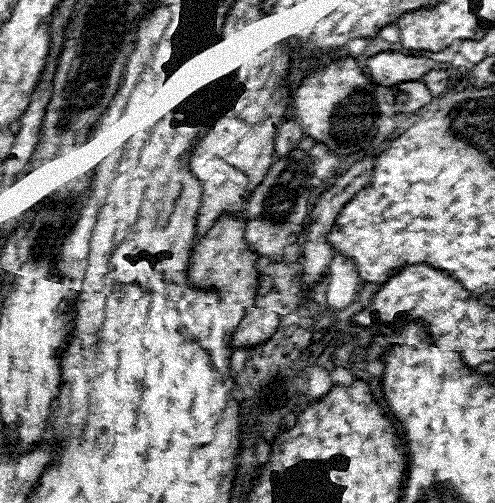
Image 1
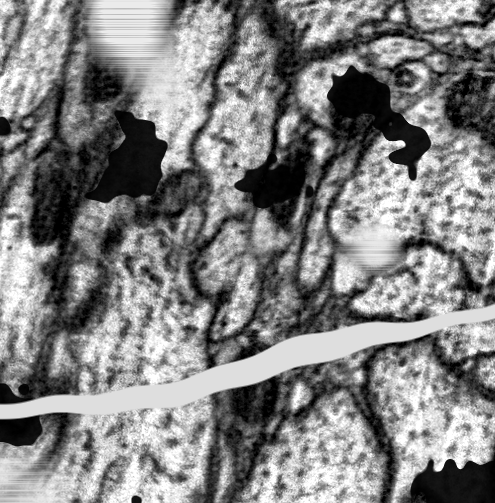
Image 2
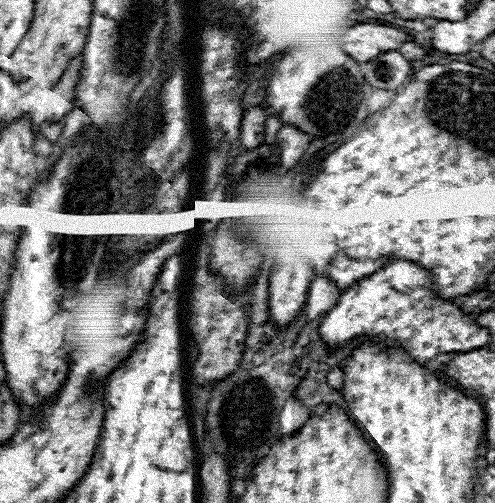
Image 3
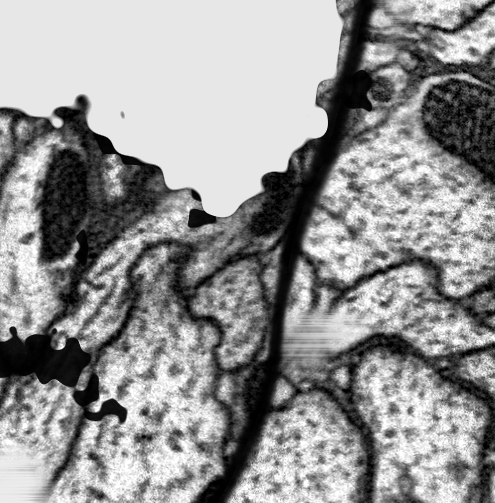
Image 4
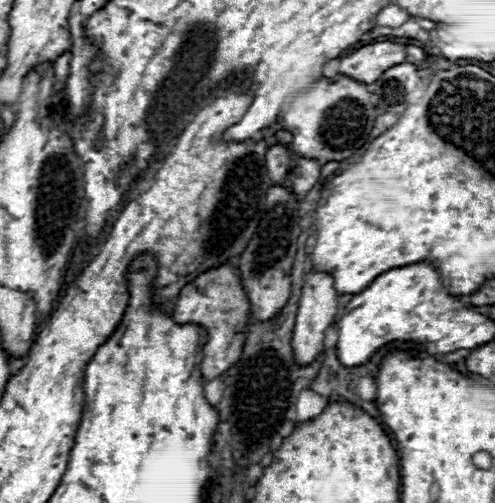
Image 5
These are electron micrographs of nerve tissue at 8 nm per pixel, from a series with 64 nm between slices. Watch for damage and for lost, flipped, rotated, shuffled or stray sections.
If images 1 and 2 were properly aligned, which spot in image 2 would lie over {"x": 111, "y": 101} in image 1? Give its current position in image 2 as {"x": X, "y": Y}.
{"x": 126, "y": 99}

